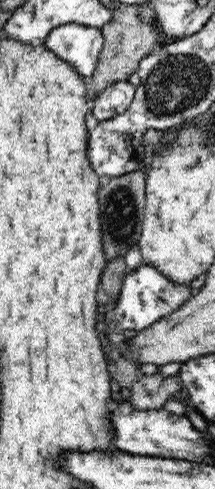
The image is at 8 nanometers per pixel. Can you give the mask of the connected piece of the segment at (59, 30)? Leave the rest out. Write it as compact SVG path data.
M68 23L52 29L43 43L57 57L74 67L80 76L89 79L96 71L104 38L98 28Z

